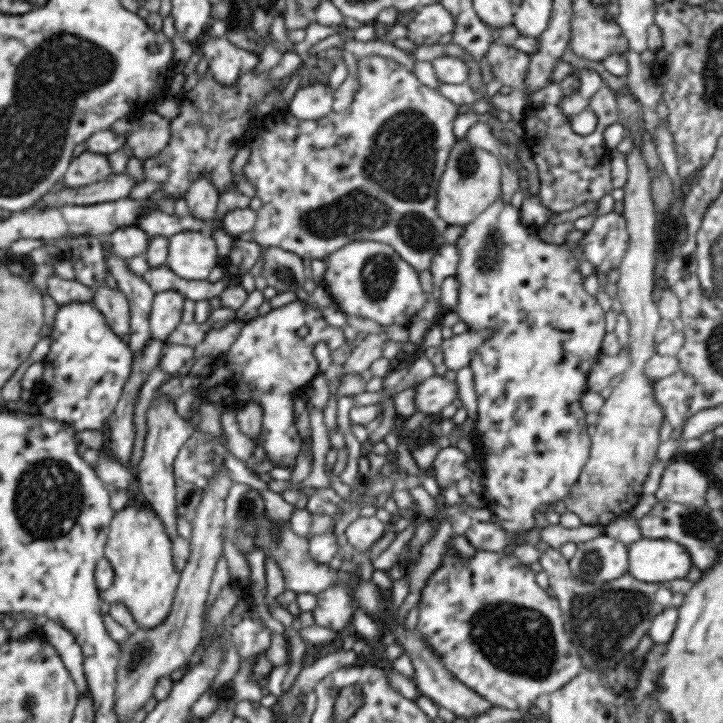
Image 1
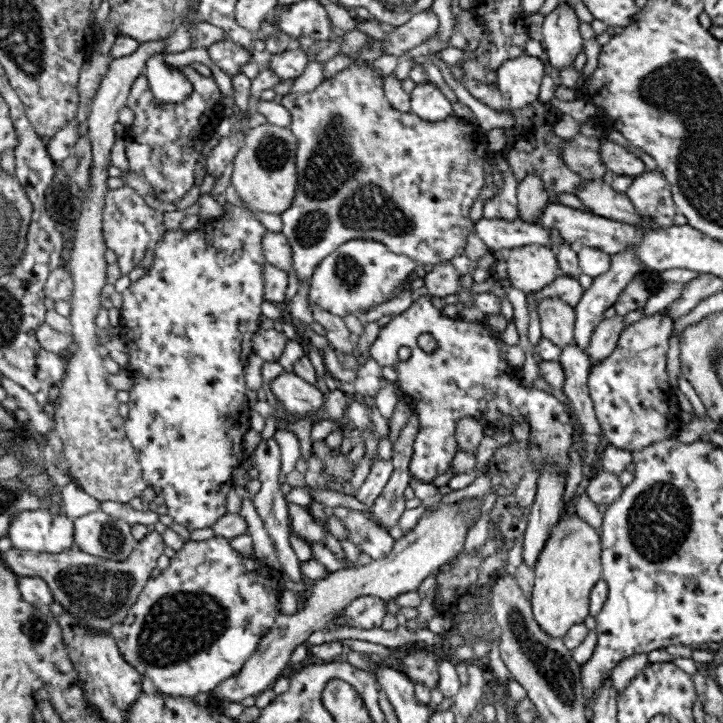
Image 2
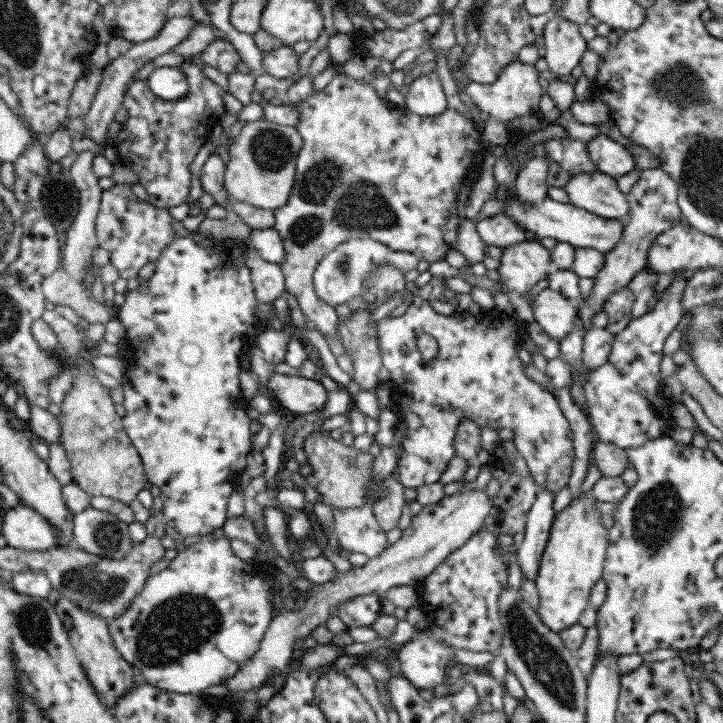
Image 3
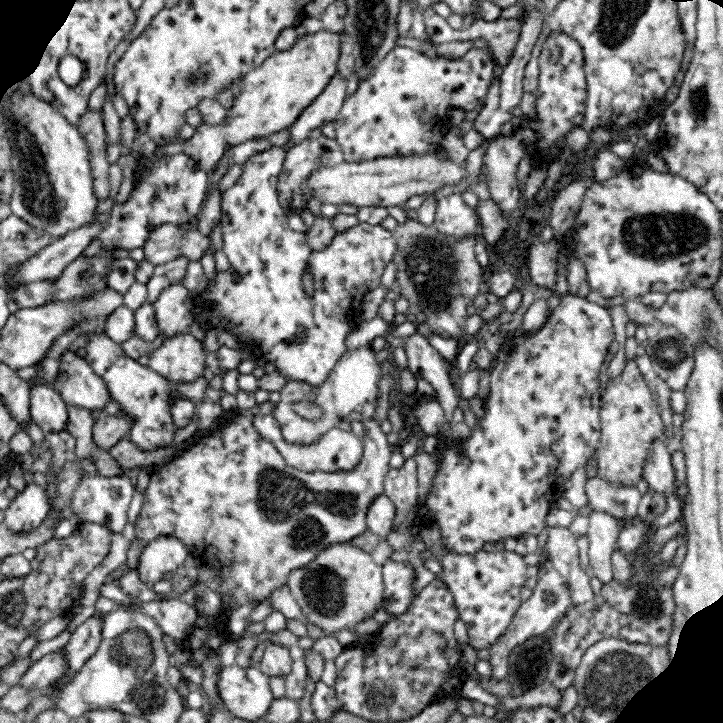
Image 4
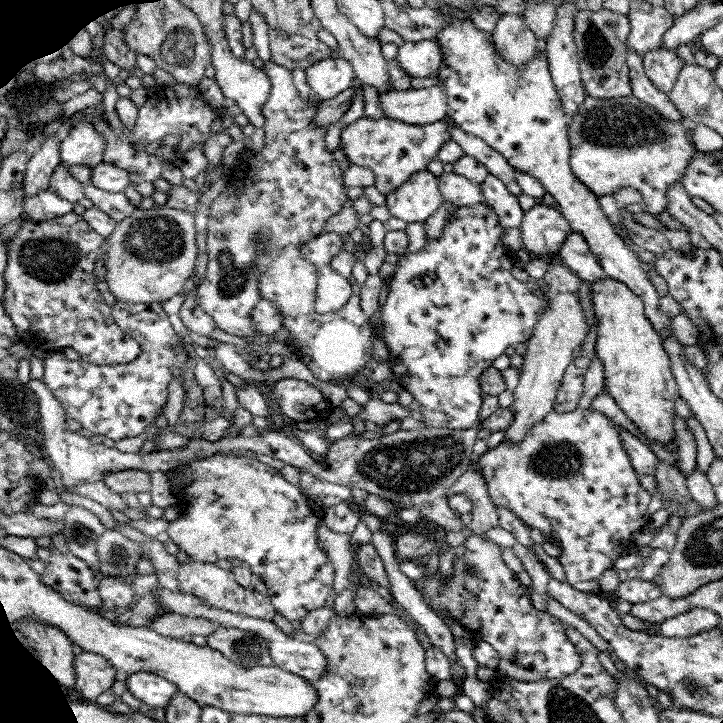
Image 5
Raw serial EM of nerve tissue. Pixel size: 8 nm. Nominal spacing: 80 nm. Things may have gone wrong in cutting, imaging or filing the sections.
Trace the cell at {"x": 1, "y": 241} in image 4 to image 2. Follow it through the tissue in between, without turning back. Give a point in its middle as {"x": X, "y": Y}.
{"x": 703, "y": 286}

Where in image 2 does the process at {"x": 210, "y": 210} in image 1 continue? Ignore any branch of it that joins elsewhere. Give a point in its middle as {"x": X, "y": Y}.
{"x": 531, "y": 195}

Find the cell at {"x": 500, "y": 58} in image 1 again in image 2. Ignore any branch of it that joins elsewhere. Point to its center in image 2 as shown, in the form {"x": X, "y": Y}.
{"x": 228, "y": 56}

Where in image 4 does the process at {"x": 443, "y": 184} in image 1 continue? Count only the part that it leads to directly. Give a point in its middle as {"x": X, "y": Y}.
{"x": 337, "y": 589}

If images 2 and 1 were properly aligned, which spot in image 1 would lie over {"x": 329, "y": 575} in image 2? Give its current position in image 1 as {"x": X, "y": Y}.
{"x": 375, "y": 577}

